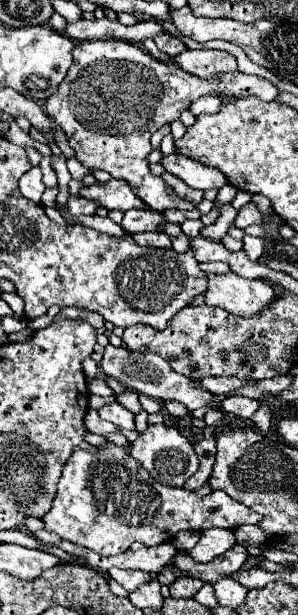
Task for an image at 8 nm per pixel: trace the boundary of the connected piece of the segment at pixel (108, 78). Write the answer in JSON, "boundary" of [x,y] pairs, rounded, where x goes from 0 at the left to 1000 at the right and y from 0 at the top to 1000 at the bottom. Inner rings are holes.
{"boundary":[[[305,65],[272,68],[245,81],[245,104],[198,137],[191,150],[151,166],[158,189],[211,208],[258,260],[305,276],[352,276],[379,289],[419,293],[446,312],[527,345],[567,338],[648,341],[661,332],[628,322],[560,312],[540,289],[500,276],[500,247],[513,244],[500,224],[547,202],[601,195],[614,179],[674,159],[681,153],[735,153],[762,163],[862,156],[876,163],[923,163],[930,140],[809,117],[768,117],[728,127],[668,127],[614,117],[587,104],[520,98],[453,72],[413,65]]]}

